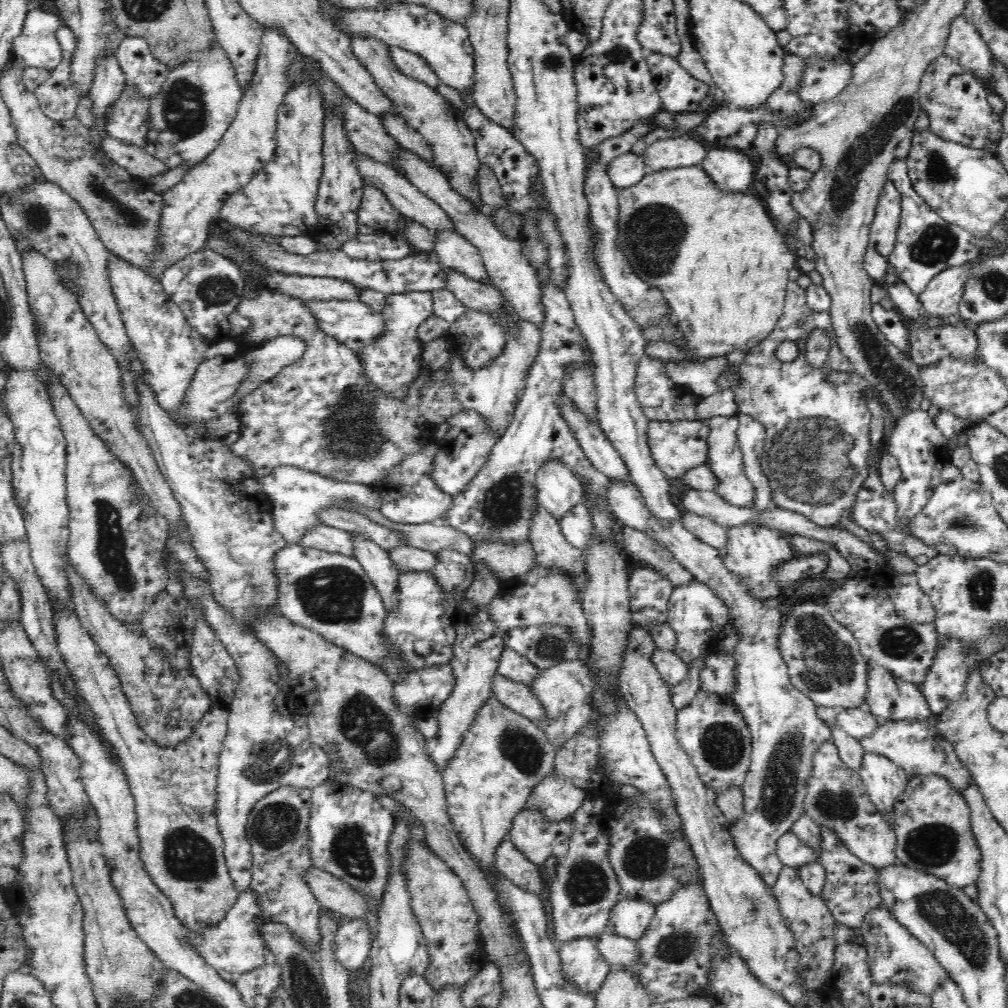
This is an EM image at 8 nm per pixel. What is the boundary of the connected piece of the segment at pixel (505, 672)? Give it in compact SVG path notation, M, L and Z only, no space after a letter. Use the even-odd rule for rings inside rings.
M505 646L502 650L497 674L530 687L538 678L540 669L536 668L525 656L514 652L509 646Z

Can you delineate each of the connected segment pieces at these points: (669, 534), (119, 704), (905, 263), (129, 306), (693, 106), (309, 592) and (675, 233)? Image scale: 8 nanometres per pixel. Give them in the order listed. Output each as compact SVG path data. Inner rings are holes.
M611 480L611 484L612 487L608 491L606 501L608 501L608 508L615 518L620 520L624 526L635 528L657 540L674 555L676 562L679 562L688 572L693 574L694 579L708 585L716 593L716 596L728 605L730 621L734 623L734 627L740 633L740 642L733 651L734 659L736 659L734 671L736 671L737 690L732 700L743 715L750 731L752 753L751 765L741 788L745 816L736 824L731 824L729 830L742 858L751 867L754 867L760 877L767 881L768 887L773 888L775 880L784 866L777 855L777 842L783 834L791 832L792 826L805 814L806 782L812 776L814 754L818 753L824 742L831 739L831 729L817 716L816 703L792 685L787 664L779 649L778 635L782 624L780 623L781 614L777 607L765 608L763 600L752 596L747 588L743 588L738 579L724 566L719 550L702 542L692 531L688 531L680 517L669 523L664 523L652 515L646 506L642 493L634 485L634 482L624 483L624 481Z
M74 611L53 612L55 639L63 663L70 673L78 695L84 699L88 709L94 713L96 725L101 734L109 740L118 755L133 797L138 820L140 839L139 857L144 870L152 877L153 883L170 899L178 920L194 934L200 934L218 922L236 902L239 890L231 879L223 853L223 838L218 829L216 817L217 774L219 757L227 735L229 710L212 707L202 720L194 726L194 732L180 744L162 748L155 744L137 723L130 702L121 688L121 681L107 654L101 651L90 633L82 626Z
M894 159L889 166L887 177L895 184L902 196L901 220L897 231L897 242L888 256L890 266L898 279L914 294L924 292L928 284L948 268L966 265L976 260L980 252L990 247L990 242L980 240L956 224L946 223L914 190L905 159Z
M111 253L107 260L111 291L114 293L131 345L142 362L143 379L155 394L159 406L176 420L174 410L182 406L194 372L204 360L210 346L186 321L182 309L170 300L170 295L165 293L159 280L117 254Z
M662 53L646 54L663 110L675 113L698 111L700 101L710 98L710 86L690 75L677 60Z
M287 544L281 548L273 558L274 574L279 580L277 586L277 611L292 622L313 630L322 635L328 642L346 649L348 652L371 662L380 667L395 682L401 682L406 674L406 661L400 657L400 653L386 643L384 632L384 620L387 610L376 587L365 573L359 560L351 556L338 553L329 553L304 547L302 545Z
M690 166L690 168L678 167L669 168L661 171L648 171L642 180L634 186L619 189L618 195L618 247L622 251L622 255L628 259L630 267L634 269L634 273L638 279L646 282L650 287L656 287L662 291L664 298L676 318L678 327L683 332L683 336L688 342L685 350L680 349L676 345L660 342L649 342L644 347L645 355L660 359L664 362L689 362L690 356L713 357L726 355L734 350L745 350L750 352L754 350L754 346L758 346L762 340L766 340L778 322L779 316L782 314L785 303L786 287L789 282L790 271L797 267L797 257L799 252L804 251L803 248L797 248L798 238L794 236L792 231L787 231L786 238L776 230L775 221L770 219L770 215L761 200L758 200L754 194L748 192L722 192L716 182L704 172L704 168L700 166Z

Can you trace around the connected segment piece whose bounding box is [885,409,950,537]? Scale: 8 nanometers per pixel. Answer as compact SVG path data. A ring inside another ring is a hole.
M912 409L908 414L896 420L893 429L888 431L889 434L885 438L885 450L898 459L902 477L893 490L898 529L914 537L909 524L914 516L926 506L935 489L940 486L941 472L949 460L950 453L945 444L945 436L936 426L935 420L928 415L927 410Z

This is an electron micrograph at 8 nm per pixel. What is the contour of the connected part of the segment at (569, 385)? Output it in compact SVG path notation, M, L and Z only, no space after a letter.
M590 367L566 368L563 394L565 394L582 414L592 422L599 424L597 409L597 392L593 383Z

